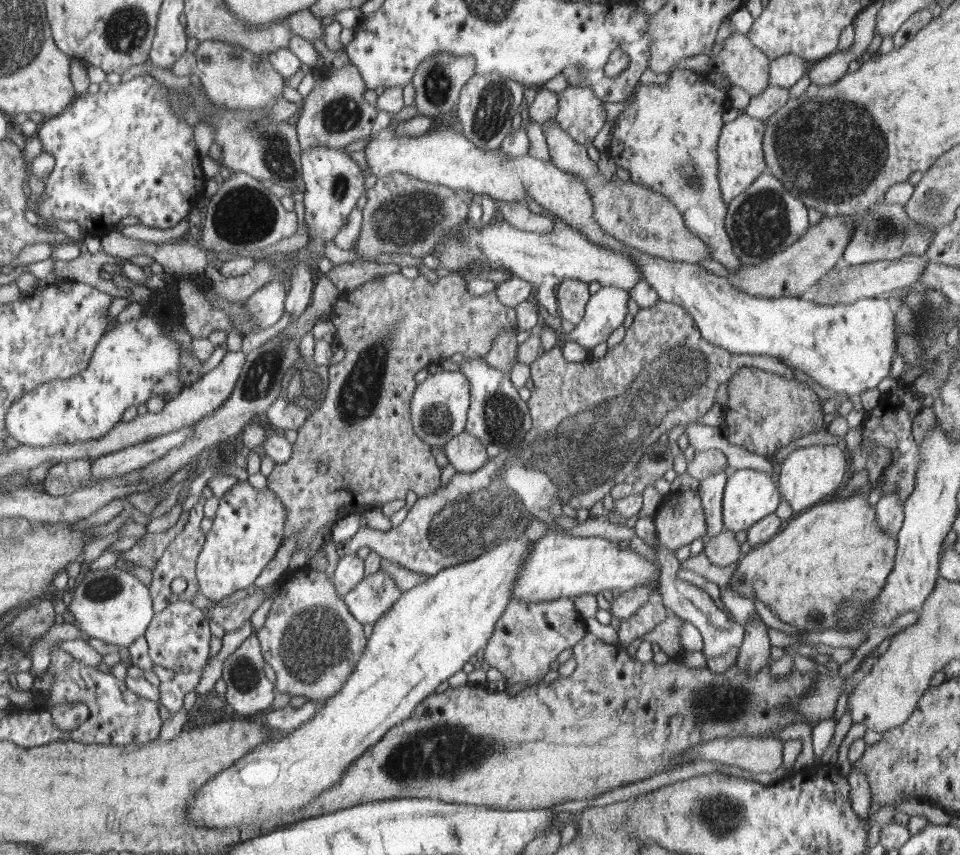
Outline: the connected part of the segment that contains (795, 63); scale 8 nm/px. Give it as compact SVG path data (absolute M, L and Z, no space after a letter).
M783 54L776 60L770 60L768 86L776 85L790 89L798 82L798 79L808 75L809 66L811 66L811 62L796 54Z

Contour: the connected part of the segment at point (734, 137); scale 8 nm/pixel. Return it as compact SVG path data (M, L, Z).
M746 111L740 112L737 118L724 125L719 136L719 186L722 188L723 199L730 205L732 199L738 197L752 186L756 179L760 178L766 160L764 160L763 140L767 124L751 117Z

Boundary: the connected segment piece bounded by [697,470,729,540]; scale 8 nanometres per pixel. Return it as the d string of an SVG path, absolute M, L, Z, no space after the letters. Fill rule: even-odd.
M729 471L712 473L699 481L700 496L703 498L704 512L706 512L708 531L705 540L714 537L722 530L726 530L722 518L723 490L726 486Z

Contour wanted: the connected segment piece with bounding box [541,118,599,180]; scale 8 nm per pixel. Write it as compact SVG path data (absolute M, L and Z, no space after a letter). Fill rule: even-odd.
M548 119L541 128L546 136L552 164L564 171L580 175L583 180L598 175L598 164L588 158L587 146L568 135L556 119Z

